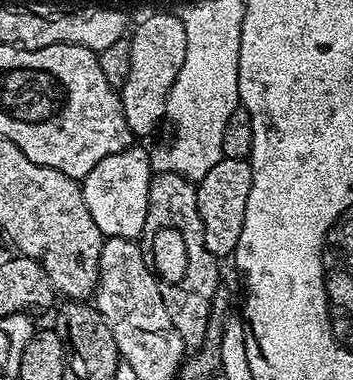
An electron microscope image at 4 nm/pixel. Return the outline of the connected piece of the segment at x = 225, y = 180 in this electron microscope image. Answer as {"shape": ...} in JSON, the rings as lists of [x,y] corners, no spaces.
{"shape":[[[222,158],[209,172],[205,172],[203,179],[195,186],[197,196],[197,212],[201,216],[201,228],[205,236],[205,248],[220,260],[230,259],[237,248],[237,240],[241,240],[241,228],[245,228],[245,204],[249,204],[249,188],[253,184],[253,172],[248,159],[233,160]]]}

